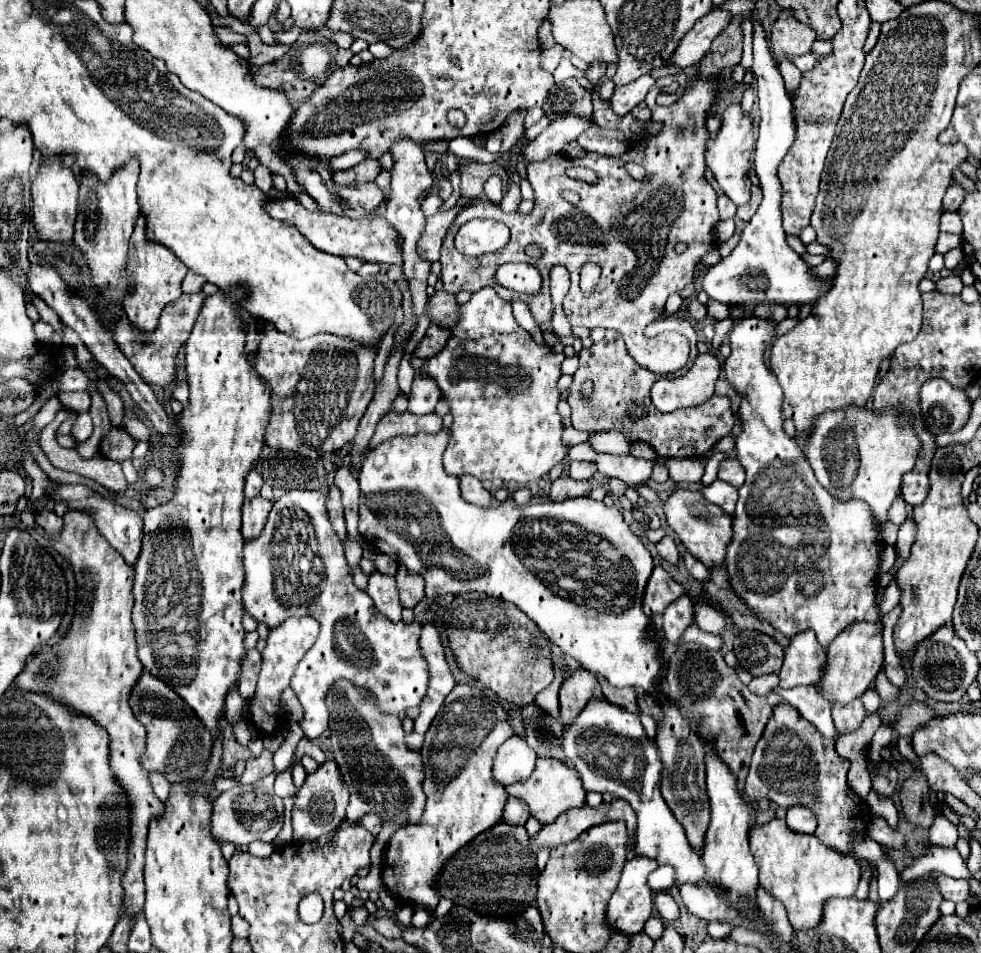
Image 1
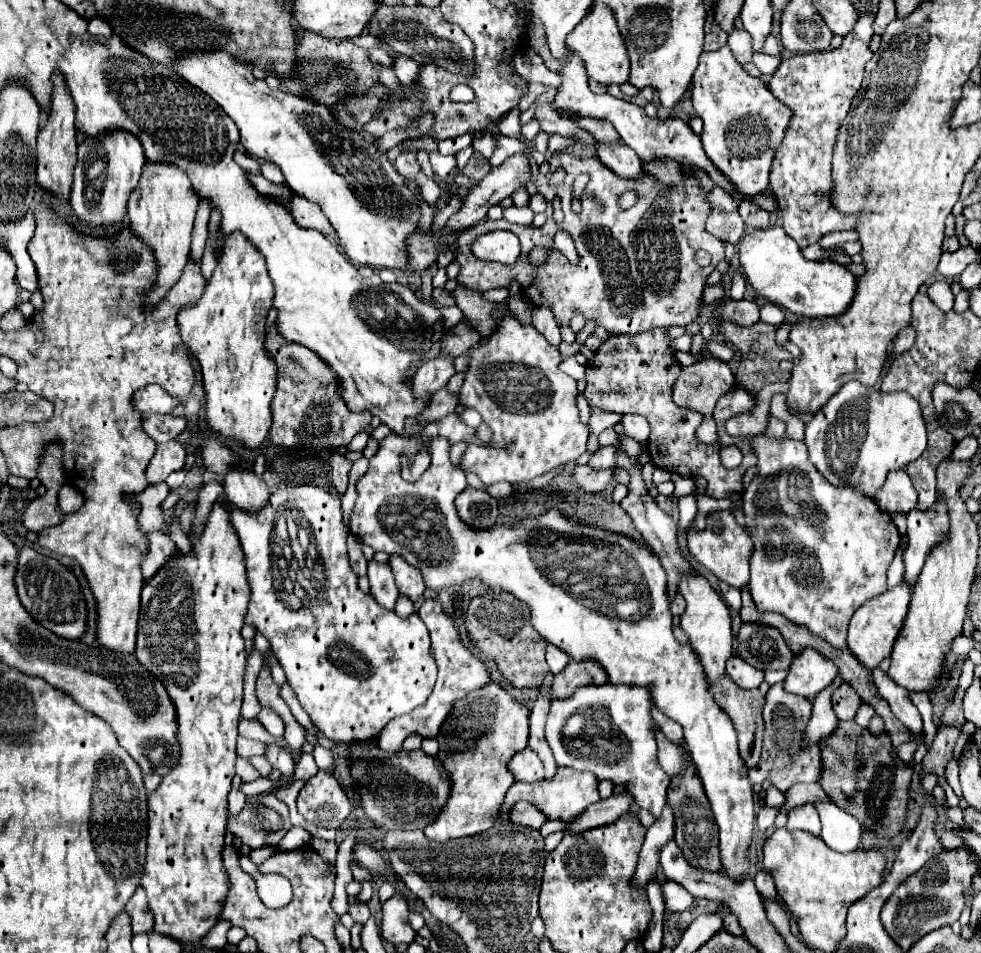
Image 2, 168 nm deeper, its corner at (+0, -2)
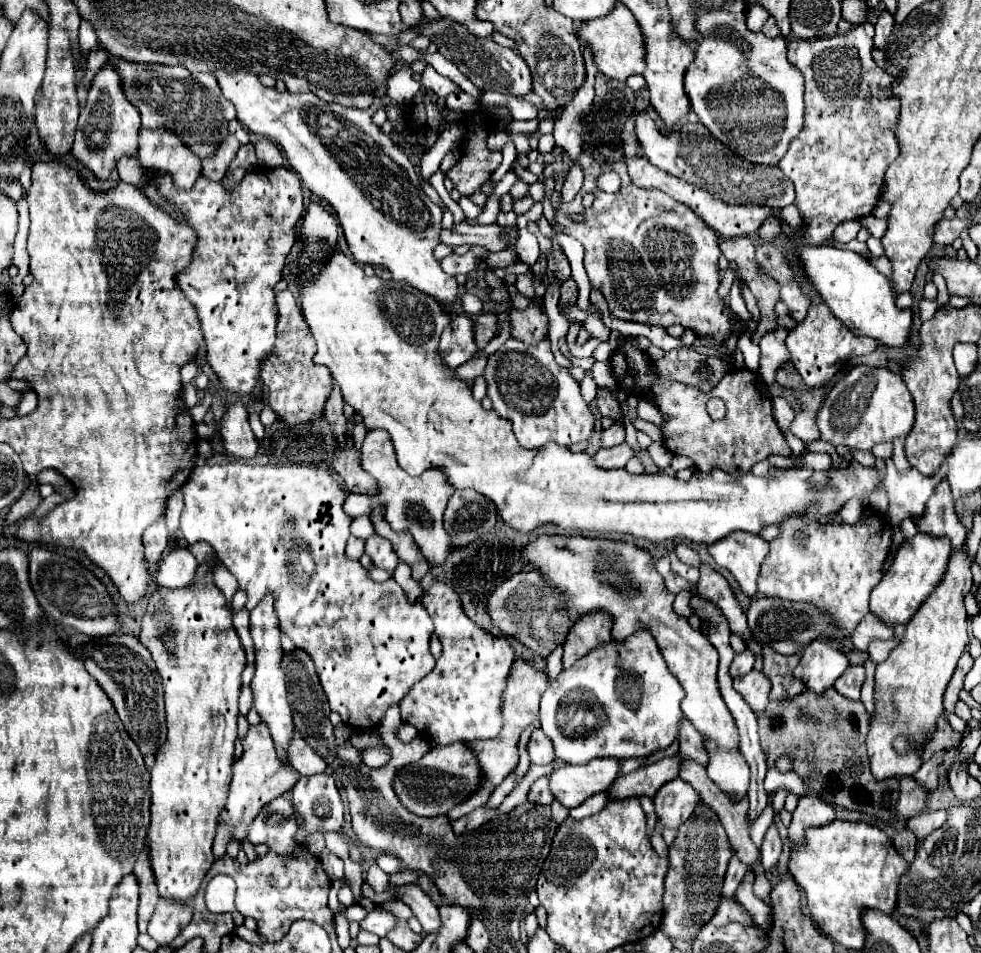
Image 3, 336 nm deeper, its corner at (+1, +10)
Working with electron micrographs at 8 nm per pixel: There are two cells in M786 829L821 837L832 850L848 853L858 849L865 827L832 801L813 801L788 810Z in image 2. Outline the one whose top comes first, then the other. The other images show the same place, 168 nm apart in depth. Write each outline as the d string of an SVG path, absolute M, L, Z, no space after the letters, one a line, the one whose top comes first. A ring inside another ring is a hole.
M813 801L813 805L821 821L820 837L824 843L841 853L856 851L865 827L832 801Z
M813 803L798 805L789 809L785 828L789 831L803 831L820 837L821 821Z

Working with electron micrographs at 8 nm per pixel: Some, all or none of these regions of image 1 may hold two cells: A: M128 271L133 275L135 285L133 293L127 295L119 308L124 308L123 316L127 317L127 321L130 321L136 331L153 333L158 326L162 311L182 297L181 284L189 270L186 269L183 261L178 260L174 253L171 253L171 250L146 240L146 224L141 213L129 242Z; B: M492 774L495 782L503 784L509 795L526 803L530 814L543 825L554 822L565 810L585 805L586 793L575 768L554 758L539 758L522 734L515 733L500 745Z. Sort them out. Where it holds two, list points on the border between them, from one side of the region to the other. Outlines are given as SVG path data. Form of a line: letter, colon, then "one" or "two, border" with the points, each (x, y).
A: one
B: two, border (538, 757), (534, 762), (534, 768), (527, 778), (505, 786)

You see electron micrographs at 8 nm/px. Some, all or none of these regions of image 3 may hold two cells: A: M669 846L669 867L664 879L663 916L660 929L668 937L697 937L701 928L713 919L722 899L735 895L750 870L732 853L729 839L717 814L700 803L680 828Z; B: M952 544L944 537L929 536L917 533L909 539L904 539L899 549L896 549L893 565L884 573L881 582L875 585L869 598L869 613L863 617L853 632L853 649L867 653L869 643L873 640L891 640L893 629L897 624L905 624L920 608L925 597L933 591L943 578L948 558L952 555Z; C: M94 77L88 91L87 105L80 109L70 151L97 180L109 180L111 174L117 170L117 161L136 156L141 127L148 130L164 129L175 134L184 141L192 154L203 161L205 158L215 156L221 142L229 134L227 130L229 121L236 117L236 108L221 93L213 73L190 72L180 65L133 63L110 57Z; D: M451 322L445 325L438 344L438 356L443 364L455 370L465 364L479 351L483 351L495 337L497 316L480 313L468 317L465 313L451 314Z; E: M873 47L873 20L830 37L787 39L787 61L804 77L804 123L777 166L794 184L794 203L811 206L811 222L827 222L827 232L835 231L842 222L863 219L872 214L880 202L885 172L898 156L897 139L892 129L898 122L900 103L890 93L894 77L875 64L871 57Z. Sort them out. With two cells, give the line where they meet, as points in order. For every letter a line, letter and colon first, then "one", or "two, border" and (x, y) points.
A: two, border (734, 855), (728, 861), (724, 872), (719, 895), (722, 898)
B: two, border (869, 613), (881, 622), (892, 629)
C: two, border (105, 64), (111, 66), (116, 71), (120, 80), (121, 91), (137, 109), (142, 126)
D: two, border (472, 317), (473, 340), (478, 349)
E: one

